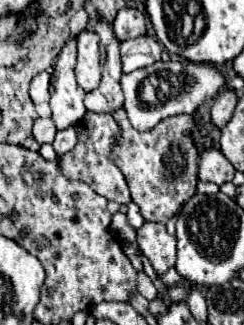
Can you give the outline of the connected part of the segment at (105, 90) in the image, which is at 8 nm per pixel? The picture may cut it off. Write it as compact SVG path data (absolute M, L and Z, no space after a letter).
M99 16L95 32L101 38L101 46L105 48L105 64L103 64L103 78L101 84L85 94L85 106L91 112L113 112L123 106L123 92L119 80L121 72L121 56L119 56L119 40L113 34L113 28L107 20Z

